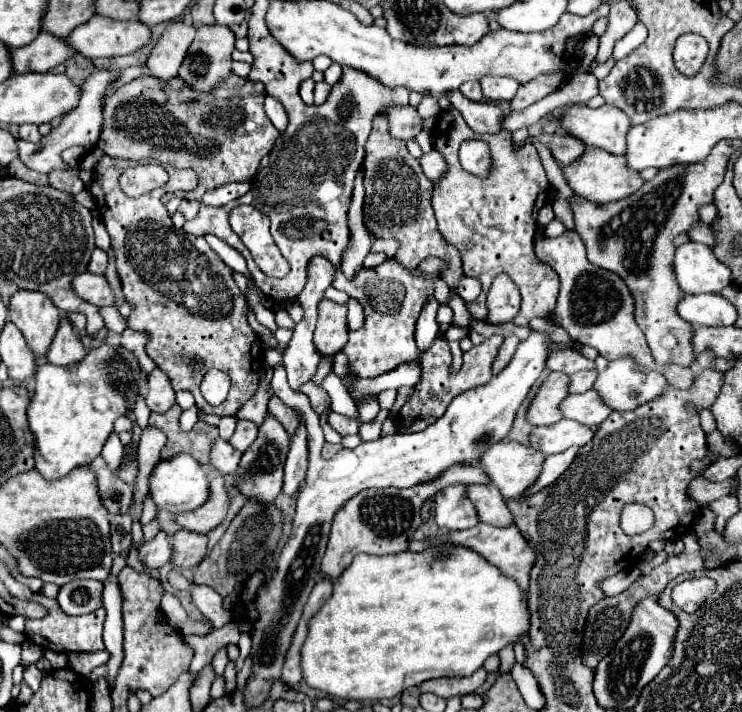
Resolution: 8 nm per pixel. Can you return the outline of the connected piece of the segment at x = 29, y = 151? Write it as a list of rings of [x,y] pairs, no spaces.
[[[101,70],[101,72],[95,72],[93,76],[89,76],[85,82],[83,82],[83,90],[81,90],[81,100],[79,100],[79,106],[75,110],[71,110],[69,114],[65,114],[63,122],[53,128],[47,136],[41,138],[41,142],[37,144],[31,144],[31,142],[25,142],[25,140],[19,140],[17,146],[19,146],[19,156],[21,156],[21,162],[27,164],[27,168],[35,170],[35,172],[49,172],[53,168],[65,168],[63,160],[61,160],[61,152],[69,146],[91,146],[97,142],[99,138],[99,132],[101,132],[101,124],[103,124],[103,118],[101,118],[101,106],[103,106],[103,96],[107,92],[107,86],[117,78],[117,72],[109,72],[109,70]]]

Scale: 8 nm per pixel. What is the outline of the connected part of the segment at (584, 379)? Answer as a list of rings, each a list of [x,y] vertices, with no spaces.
[[[587,370],[587,372],[577,372],[571,376],[569,392],[571,394],[581,394],[593,388],[593,380],[597,380],[597,370]]]

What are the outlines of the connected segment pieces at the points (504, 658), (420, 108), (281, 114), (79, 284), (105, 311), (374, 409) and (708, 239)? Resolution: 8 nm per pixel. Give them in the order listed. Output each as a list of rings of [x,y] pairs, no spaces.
[[[507,646],[507,648],[503,648],[501,650],[501,666],[499,666],[499,672],[497,672],[497,676],[503,676],[503,674],[509,674],[511,672],[511,668],[513,668],[513,664],[515,664],[515,656],[513,656],[513,648],[511,646]]]
[[[424,96],[416,108],[421,118],[428,118],[439,114],[439,106],[436,98],[433,96]]]
[[[267,96],[265,98],[265,112],[269,116],[269,120],[273,122],[273,126],[277,130],[285,130],[287,128],[287,114],[285,114],[285,108],[279,100],[273,100],[273,96]]]
[[[83,272],[73,280],[73,290],[95,306],[115,306],[115,296],[105,276]]]
[[[101,308],[101,316],[105,320],[105,326],[113,332],[113,334],[121,334],[127,328],[127,320],[119,314],[117,308]]]
[[[371,398],[369,402],[365,402],[365,404],[359,408],[359,420],[361,420],[361,422],[373,420],[377,414],[379,414],[379,402],[377,402],[377,398]]]
[[[703,222],[695,224],[695,226],[689,230],[689,238],[691,238],[693,242],[707,244],[709,248],[715,248],[715,246],[717,246],[717,242],[713,240],[713,230],[711,230],[707,224],[703,224]]]

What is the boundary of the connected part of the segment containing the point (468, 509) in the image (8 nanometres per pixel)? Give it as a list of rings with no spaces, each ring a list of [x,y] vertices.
[[[455,484],[435,494],[435,520],[439,526],[447,526],[451,530],[465,530],[473,528],[479,522],[477,510],[465,496],[465,488],[465,484]]]

